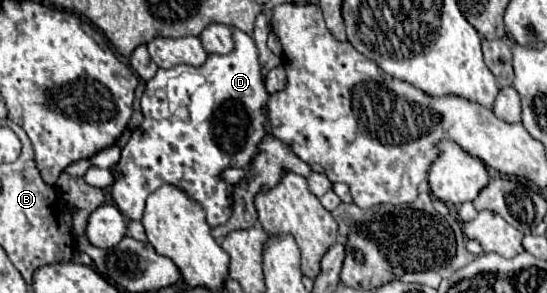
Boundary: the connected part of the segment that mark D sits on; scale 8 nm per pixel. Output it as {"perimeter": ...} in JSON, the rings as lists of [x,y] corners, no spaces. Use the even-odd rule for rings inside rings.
{"perimeter":[[[232,28],[232,38],[234,50],[230,54],[208,54],[206,64],[202,66],[180,64],[170,70],[158,70],[156,76],[146,82],[142,96],[144,122],[132,132],[132,138],[122,148],[122,158],[116,166],[116,182],[112,184],[112,200],[126,218],[142,220],[146,198],[164,182],[188,192],[206,210],[208,226],[220,226],[230,218],[230,184],[220,180],[220,172],[230,166],[250,166],[250,158],[254,158],[254,146],[258,146],[262,134],[266,132],[268,116],[264,108],[270,96],[264,88],[258,48],[252,36]]]}

